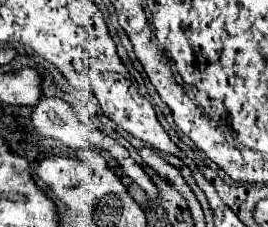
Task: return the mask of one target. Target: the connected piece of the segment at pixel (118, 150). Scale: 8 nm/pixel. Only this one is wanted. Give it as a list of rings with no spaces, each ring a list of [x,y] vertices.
[[[41,97],[41,101],[37,103],[37,107],[35,107],[33,115],[31,115],[31,121],[33,121],[33,127],[35,127],[41,135],[61,139],[61,141],[63,141],[67,147],[71,147],[71,149],[85,147],[85,141],[87,141],[89,145],[93,145],[93,147],[99,147],[99,149],[107,151],[111,157],[115,157],[115,159],[117,159],[117,163],[121,165],[123,173],[125,173],[127,177],[131,177],[137,185],[141,185],[141,187],[143,187],[143,191],[147,193],[147,197],[149,197],[151,201],[159,199],[159,189],[155,187],[155,183],[151,181],[151,177],[143,171],[143,167],[141,167],[139,163],[135,163],[135,161],[129,157],[129,151],[127,151],[123,145],[119,145],[113,137],[109,137],[109,135],[101,133],[93,123],[81,123],[72,106],[63,101],[63,99],[59,99],[59,97]]]

